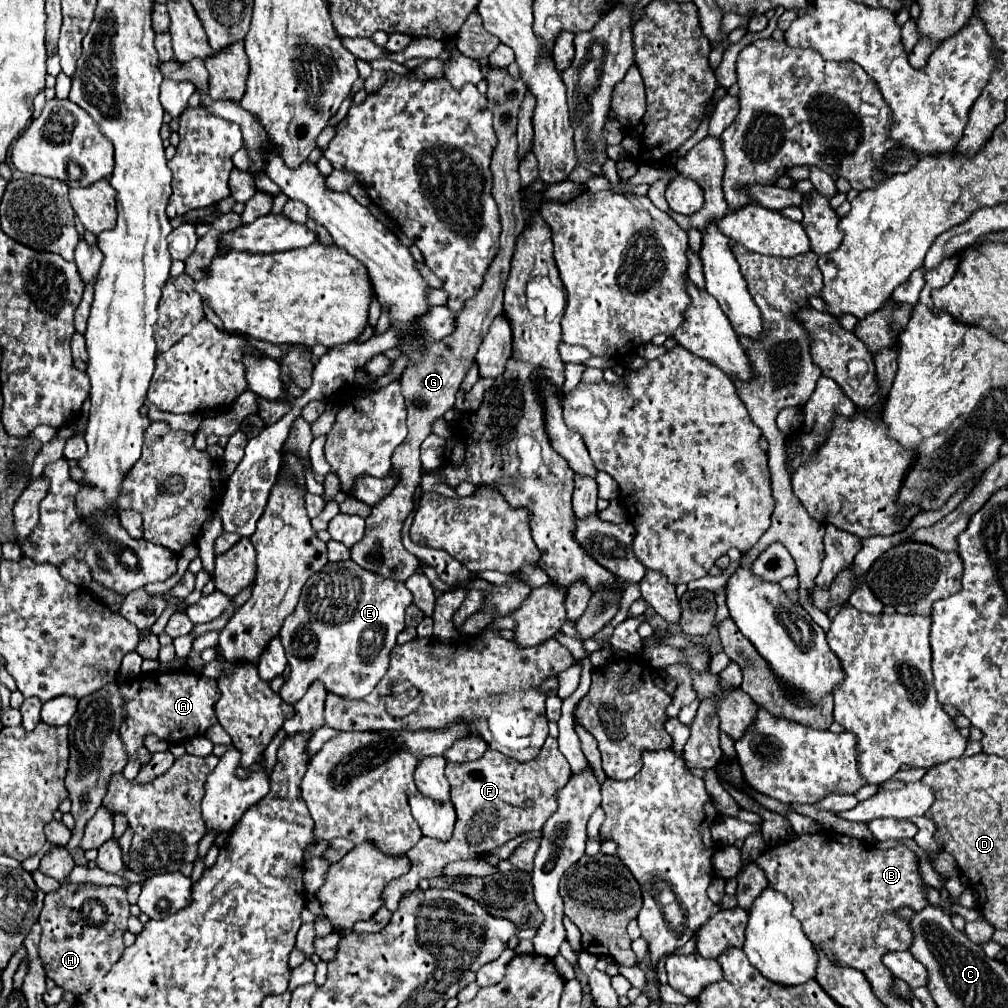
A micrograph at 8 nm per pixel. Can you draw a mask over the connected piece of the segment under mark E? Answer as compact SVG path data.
M353 560L327 562L319 572L315 572L299 598L299 604L291 616L285 618L285 624L279 632L287 660L289 660L289 680L281 688L281 698L289 704L295 704L303 698L311 682L321 680L329 692L335 692L345 698L365 698L379 680L385 676L389 666L389 652L395 646L397 634L405 628L405 610L411 606L413 596L403 582L383 578L371 570L357 566Z

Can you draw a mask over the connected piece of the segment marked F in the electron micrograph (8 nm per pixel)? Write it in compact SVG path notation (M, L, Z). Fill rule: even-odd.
M549 736L545 746L541 748L541 754L531 762L523 764L509 756L503 756L501 752L487 750L479 760L467 764L447 762L445 776L451 784L451 802L457 810L455 832L447 842L421 838L411 848L411 852L407 852L411 860L411 870L399 880L387 884L387 888L383 890L383 904L391 912L397 910L397 904L403 894L417 888L421 878L441 876L441 870L447 862L485 856L485 852L503 846L519 834L539 830L545 820L555 812L555 794L567 784L571 768L565 756L559 752L557 740Z

